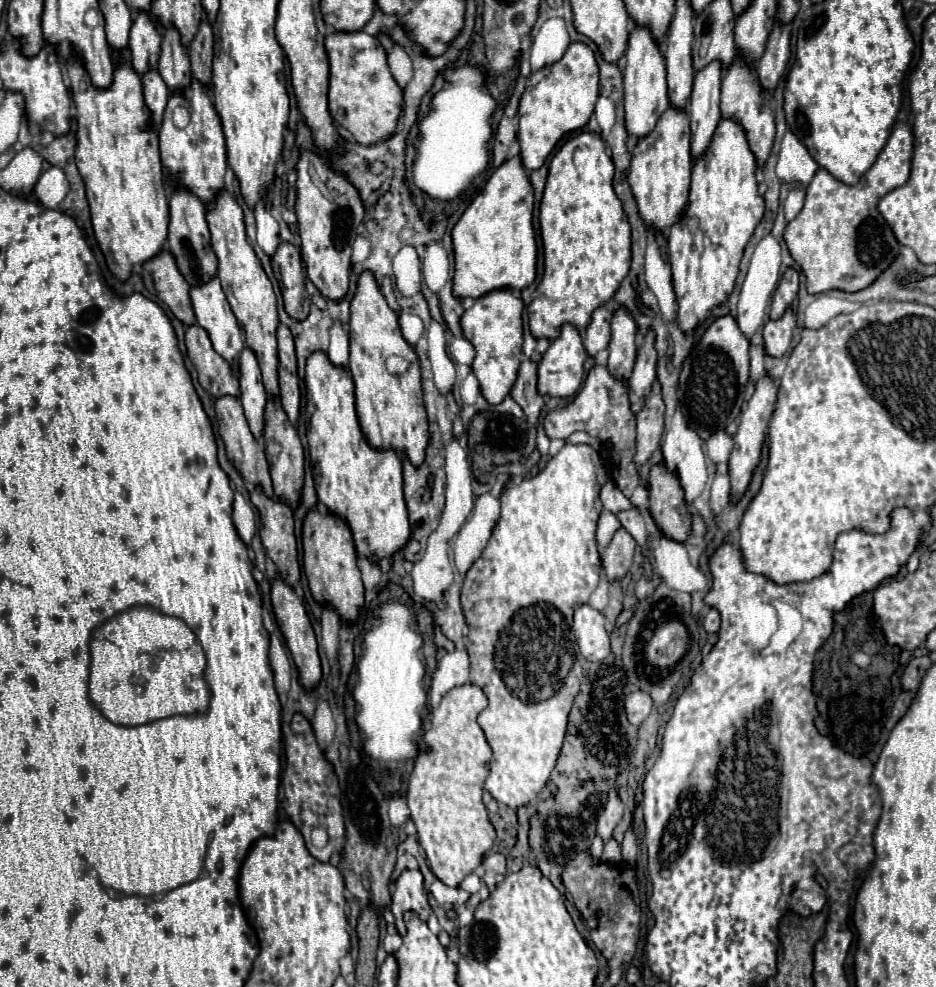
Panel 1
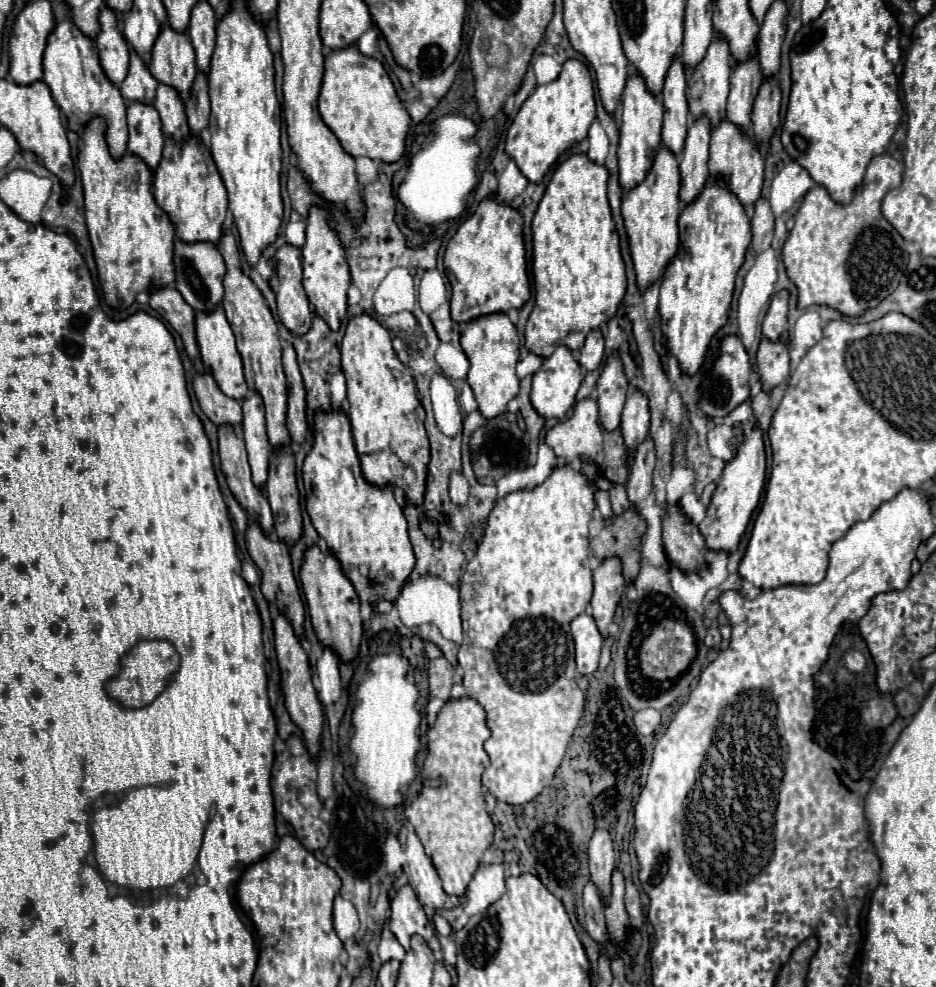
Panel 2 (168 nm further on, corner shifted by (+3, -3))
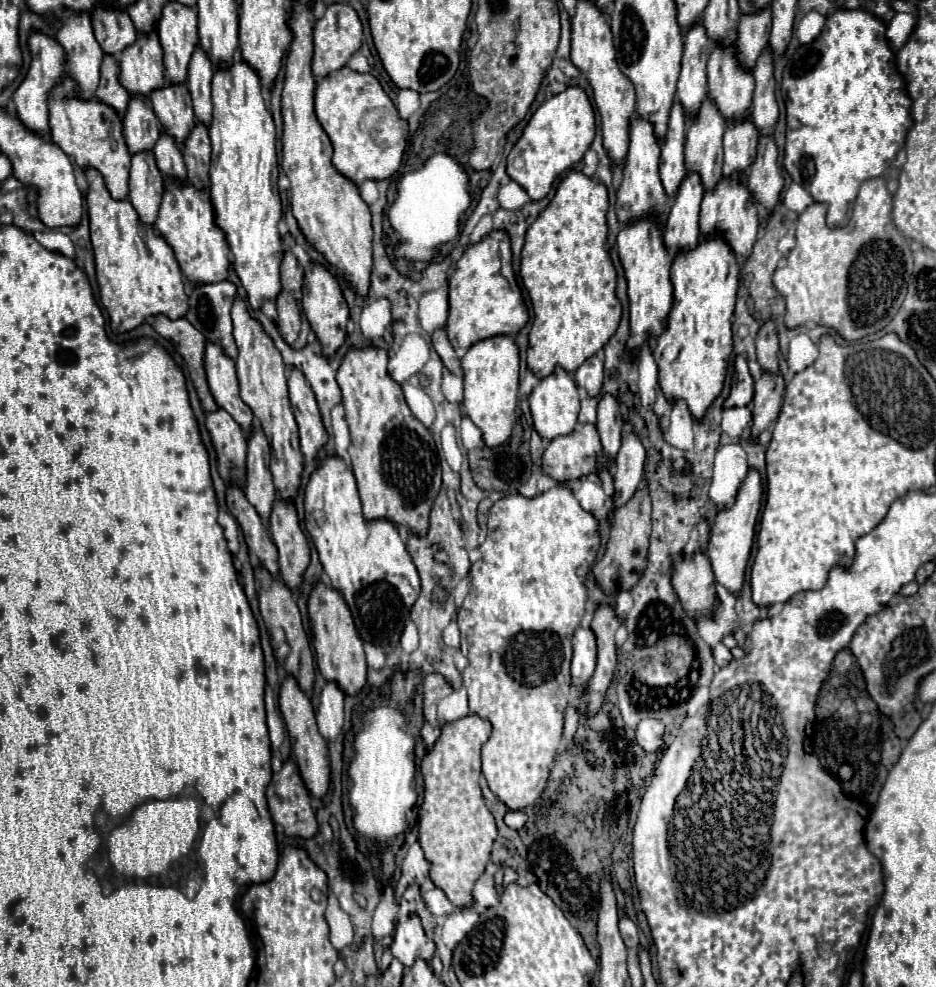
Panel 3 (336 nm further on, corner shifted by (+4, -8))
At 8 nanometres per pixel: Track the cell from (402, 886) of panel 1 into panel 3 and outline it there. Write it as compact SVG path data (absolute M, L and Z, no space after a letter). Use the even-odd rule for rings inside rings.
M410 916L406 922L398 922L390 950L394 958L398 958L408 968L418 958L430 964L432 956L436 954L434 942L424 934L424 928L416 916Z

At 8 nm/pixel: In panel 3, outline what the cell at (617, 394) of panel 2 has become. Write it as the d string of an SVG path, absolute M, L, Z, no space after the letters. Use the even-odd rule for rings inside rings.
M600 396L596 428L598 428L602 450L604 450L604 456L608 458L608 462L614 462L616 454L620 450L622 426L624 426L624 422L622 422L620 406L616 404L616 400L612 400L612 396Z

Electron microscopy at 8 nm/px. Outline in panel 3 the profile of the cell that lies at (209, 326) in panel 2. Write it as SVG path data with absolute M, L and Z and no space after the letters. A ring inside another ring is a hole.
M206 344L206 376L210 392L220 408L224 408L246 432L252 434L252 410L242 402L238 394L238 380L236 380L236 364L232 358L224 356L222 348L216 344Z

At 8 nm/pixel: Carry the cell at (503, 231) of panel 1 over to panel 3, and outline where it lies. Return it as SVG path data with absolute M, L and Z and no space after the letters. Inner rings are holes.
M490 232L476 246L466 250L456 266L456 274L448 280L450 312L446 324L448 340L454 348L458 346L466 350L472 344L492 336L518 334L526 326L528 312L512 270L510 238L504 232Z

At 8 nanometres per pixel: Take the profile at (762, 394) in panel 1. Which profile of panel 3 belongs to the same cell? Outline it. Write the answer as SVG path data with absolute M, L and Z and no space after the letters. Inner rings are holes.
M750 470L744 480L744 486L740 488L740 492L736 496L734 506L722 510L712 524L712 536L710 536L710 542L706 548L708 558L710 558L718 584L726 586L728 592L732 592L732 594L738 594L744 584L746 564L750 560L750 550L752 550L752 542L754 542L754 526L756 526L756 518L758 518L758 510L760 510L760 498L762 498L760 474L756 470Z

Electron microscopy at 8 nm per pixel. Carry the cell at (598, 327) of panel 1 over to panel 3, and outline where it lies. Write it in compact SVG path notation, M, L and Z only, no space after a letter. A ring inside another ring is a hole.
M598 356L588 358L574 374L572 374L576 386L580 386L586 396L600 396L602 390L602 360Z

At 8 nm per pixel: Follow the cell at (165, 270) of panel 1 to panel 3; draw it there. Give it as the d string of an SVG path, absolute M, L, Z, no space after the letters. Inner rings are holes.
M156 316L152 320L152 328L166 340L170 340L174 344L174 348L182 354L188 372L190 372L190 380L200 396L202 408L206 412L216 412L218 406L208 390L208 382L206 382L206 374L204 374L204 348L206 348L206 340L202 336L202 332L196 332L196 328L192 328L192 324L188 324L186 318L180 320L168 320L166 316Z

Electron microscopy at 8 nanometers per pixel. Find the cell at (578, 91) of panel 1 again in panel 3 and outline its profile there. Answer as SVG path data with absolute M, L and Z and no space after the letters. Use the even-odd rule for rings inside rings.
M566 88L546 100L526 124L522 138L508 156L508 176L528 192L530 200L542 200L552 190L554 180L582 160L594 140L594 134L596 118L588 96L582 88Z

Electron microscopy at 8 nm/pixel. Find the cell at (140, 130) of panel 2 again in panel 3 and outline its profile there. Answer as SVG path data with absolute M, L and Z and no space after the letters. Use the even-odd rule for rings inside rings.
M140 152L132 156L130 168L130 196L134 210L144 224L154 224L160 200L164 194L164 178L156 168L152 152Z

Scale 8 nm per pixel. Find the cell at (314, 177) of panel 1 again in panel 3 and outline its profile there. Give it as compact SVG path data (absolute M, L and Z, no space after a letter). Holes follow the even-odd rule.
M314 264L312 272L304 276L304 298L302 298L302 308L304 314L310 322L312 332L316 334L316 338L322 344L322 354L326 358L332 358L336 354L336 350L344 344L346 340L346 322L348 322L348 306L344 302L342 290L336 282L336 278L320 264Z

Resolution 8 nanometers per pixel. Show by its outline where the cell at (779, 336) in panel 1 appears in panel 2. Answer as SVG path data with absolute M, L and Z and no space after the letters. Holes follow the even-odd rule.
M763 337L757 351L757 369L765 391L777 387L789 377L789 345L783 339L769 341Z

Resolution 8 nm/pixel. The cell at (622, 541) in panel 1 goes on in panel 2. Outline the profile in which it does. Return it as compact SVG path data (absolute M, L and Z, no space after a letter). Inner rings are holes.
M617 555L605 557L599 563L599 567L593 571L593 583L595 583L595 591L593 591L593 599L591 599L593 617L597 621L597 627L605 635L605 629L613 621L615 607L625 589L621 559Z

